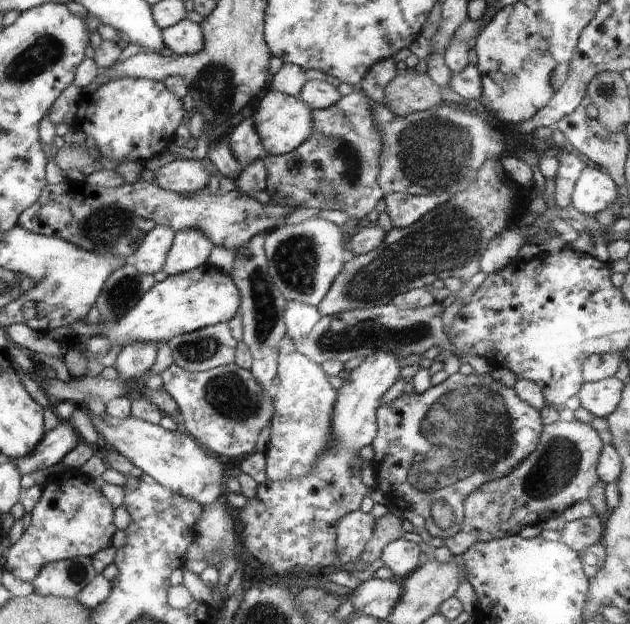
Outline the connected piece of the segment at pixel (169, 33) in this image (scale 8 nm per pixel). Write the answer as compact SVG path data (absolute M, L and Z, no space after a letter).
M188 19L162 29L162 40L165 47L177 55L194 54L203 47L204 42L199 24Z

